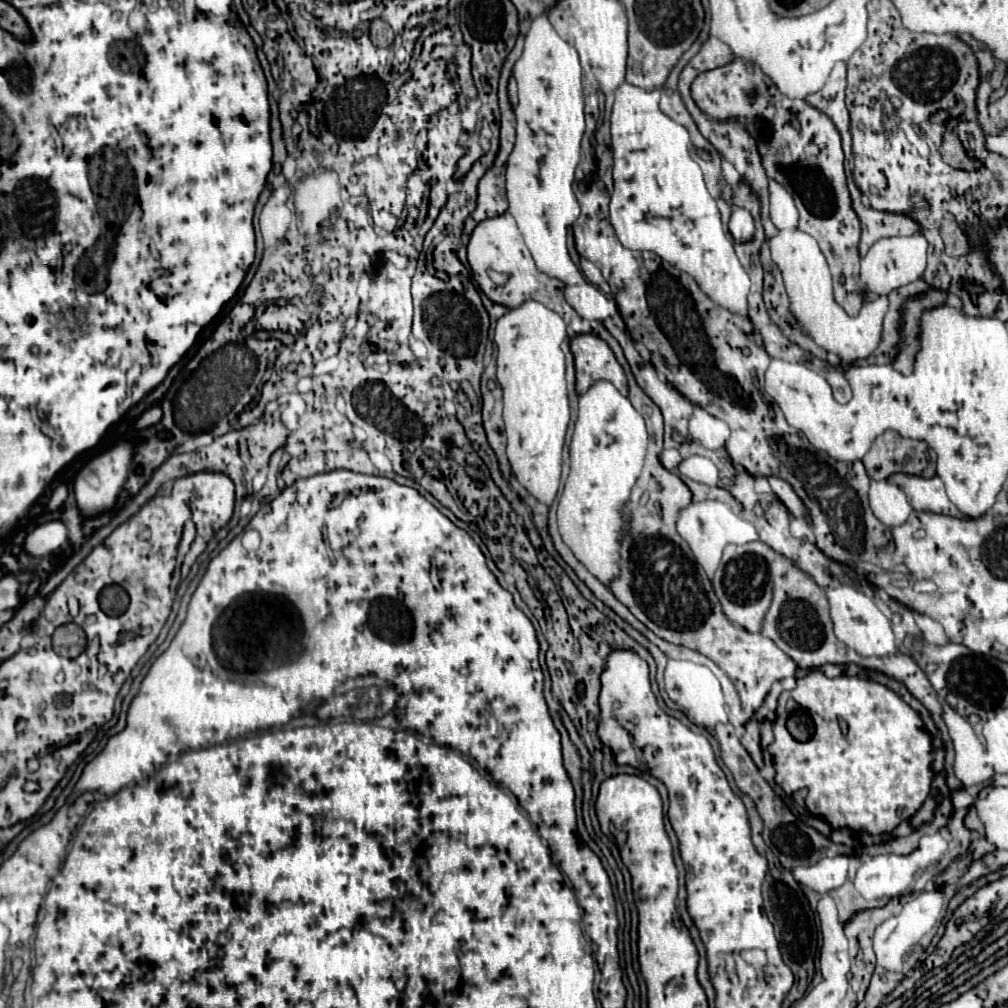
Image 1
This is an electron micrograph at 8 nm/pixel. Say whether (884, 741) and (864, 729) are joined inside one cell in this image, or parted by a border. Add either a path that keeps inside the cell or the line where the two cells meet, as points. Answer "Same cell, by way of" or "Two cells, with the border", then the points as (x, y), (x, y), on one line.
Same cell, by way of (868, 736)

